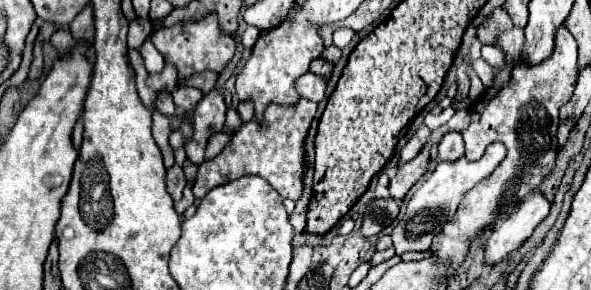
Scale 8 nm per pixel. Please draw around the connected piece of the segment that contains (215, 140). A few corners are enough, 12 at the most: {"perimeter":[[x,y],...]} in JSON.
{"perimeter":[[216,132],[208,140],[206,158],[214,158],[226,144],[232,132]]}

